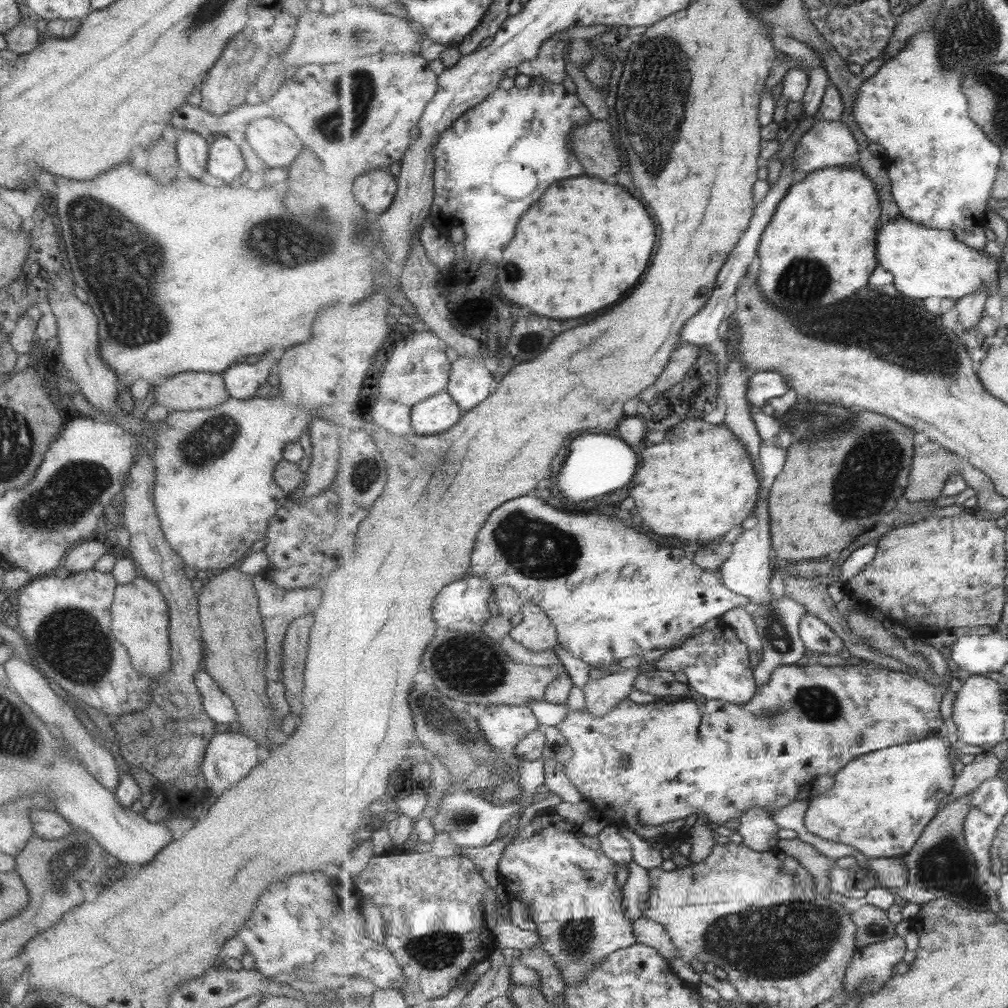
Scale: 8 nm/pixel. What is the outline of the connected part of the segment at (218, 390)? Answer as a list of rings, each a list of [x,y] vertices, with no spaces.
[[[187,371],[174,374],[159,385],[154,402],[168,411],[188,411],[215,406],[227,397],[220,373]]]

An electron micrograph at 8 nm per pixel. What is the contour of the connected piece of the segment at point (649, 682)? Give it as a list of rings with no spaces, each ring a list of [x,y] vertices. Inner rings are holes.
[[[659,669],[641,673],[635,681],[634,688],[657,698],[683,697],[689,692],[689,684],[681,684],[675,680],[673,672]]]

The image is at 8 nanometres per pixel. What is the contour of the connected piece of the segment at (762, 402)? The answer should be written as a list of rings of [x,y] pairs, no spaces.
[[[756,372],[750,376],[748,401],[753,406],[767,408],[768,401],[792,392],[786,378],[780,372]]]

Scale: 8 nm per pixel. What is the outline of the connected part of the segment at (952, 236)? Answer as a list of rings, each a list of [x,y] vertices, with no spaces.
[[[909,219],[884,220],[877,236],[880,266],[893,274],[893,286],[911,298],[952,298],[961,300],[986,288],[997,292],[1001,279],[1001,262],[998,258],[963,244],[955,231],[927,228]]]

